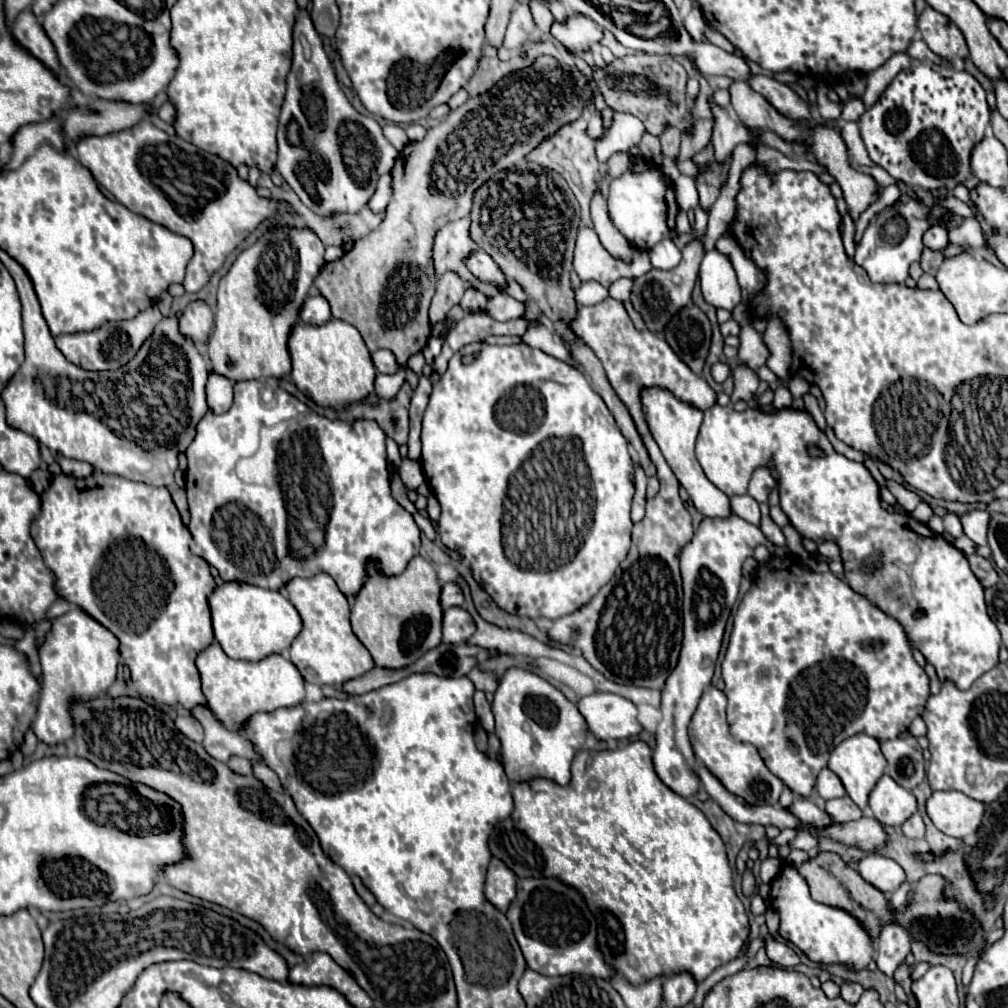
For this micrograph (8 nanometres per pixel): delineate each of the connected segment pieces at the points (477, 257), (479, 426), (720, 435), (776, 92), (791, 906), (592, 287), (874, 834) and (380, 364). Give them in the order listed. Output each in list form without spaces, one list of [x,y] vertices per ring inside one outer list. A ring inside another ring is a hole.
[[[477,250],[475,254],[471,254],[467,258],[467,266],[469,270],[481,280],[481,282],[489,282],[495,288],[499,288],[499,292],[505,292],[507,288],[507,280],[503,276],[503,272],[499,270],[499,266],[493,262],[493,258],[481,250]]]
[[[467,344],[463,346],[451,360],[447,372],[441,376],[437,384],[433,384],[433,394],[429,398],[427,410],[423,414],[421,424],[421,464],[429,486],[433,488],[439,504],[441,504],[441,518],[439,518],[439,536],[443,544],[451,550],[457,550],[471,562],[471,570],[475,580],[483,586],[487,594],[509,614],[529,616],[529,618],[551,618],[557,620],[565,614],[575,612],[583,604],[587,604],[601,586],[605,586],[631,544],[631,528],[633,522],[629,518],[631,500],[635,494],[633,486],[633,460],[627,450],[627,440],[621,434],[613,414],[605,406],[603,398],[591,388],[585,374],[577,370],[571,362],[557,360],[555,356],[545,354],[543,350],[531,348],[527,344],[511,344],[511,346],[489,346],[489,344]],[[467,354],[477,354],[473,362],[465,362]],[[499,410],[519,410],[521,414],[505,414],[505,420],[497,420]],[[509,498],[509,514],[505,518],[505,500]],[[583,502],[591,502],[589,510],[583,510]]]
[[[715,404],[705,410],[699,438],[695,442],[695,456],[705,476],[727,496],[745,494],[755,468],[775,468],[779,478],[781,508],[789,516],[791,524],[805,538],[815,540],[817,544],[825,540],[835,540],[839,544],[845,564],[845,578],[851,588],[865,594],[875,606],[895,616],[903,624],[911,644],[917,646],[925,660],[935,666],[941,680],[949,678],[957,684],[957,688],[967,690],[981,674],[999,664],[999,630],[987,614],[983,586],[971,572],[965,554],[911,516],[883,510],[879,486],[871,472],[861,462],[849,460],[835,452],[807,410],[781,408],[763,412],[761,408],[747,408],[737,412],[731,406]],[[809,446],[821,448],[823,456],[811,456],[807,450]]]
[[[753,74],[747,78],[747,82],[751,84],[751,88],[759,94],[763,94],[779,112],[793,116],[795,120],[807,120],[809,114],[809,106],[805,100],[801,100],[791,88],[787,88],[785,84],[769,78],[769,76],[761,76],[761,74]]]
[[[785,862],[779,874],[771,880],[771,906],[779,914],[779,934],[799,946],[813,962],[819,964],[847,964],[853,970],[867,968],[873,954],[873,940],[863,926],[845,910],[819,904],[811,898],[807,880],[799,874],[795,864]]]
[[[583,282],[581,288],[575,292],[575,300],[579,306],[593,306],[603,302],[609,296],[609,290],[599,282]]]
[[[859,818],[855,822],[847,822],[847,824],[835,824],[825,828],[823,832],[819,830],[811,830],[811,834],[821,834],[821,836],[829,836],[837,842],[843,842],[847,846],[859,846],[863,850],[873,850],[885,844],[885,830],[883,826],[875,820],[875,818]]]
[[[377,350],[371,354],[371,358],[381,374],[395,374],[399,370],[399,364],[395,360],[395,354],[391,354],[391,350]]]

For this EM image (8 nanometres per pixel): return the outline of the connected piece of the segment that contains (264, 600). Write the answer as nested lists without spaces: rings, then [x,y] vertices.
[[[225,582],[219,586],[209,596],[209,606],[213,614],[215,640],[227,656],[237,660],[257,662],[269,654],[281,654],[303,628],[299,612],[283,594],[243,582]]]

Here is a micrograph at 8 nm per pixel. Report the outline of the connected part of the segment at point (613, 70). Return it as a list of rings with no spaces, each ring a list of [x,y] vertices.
[[[631,54],[615,58],[605,68],[595,68],[593,78],[597,92],[605,104],[615,112],[627,112],[637,116],[645,130],[653,136],[661,136],[667,126],[681,126],[687,114],[687,72],[673,56],[649,56]]]

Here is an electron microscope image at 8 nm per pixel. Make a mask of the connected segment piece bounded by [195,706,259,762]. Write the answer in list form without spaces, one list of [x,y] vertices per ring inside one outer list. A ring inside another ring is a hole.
[[[197,706],[195,708],[195,718],[201,722],[201,726],[205,730],[203,748],[215,760],[227,762],[231,756],[259,760],[259,756],[255,754],[255,750],[251,746],[251,742],[247,738],[243,738],[239,732],[231,732],[223,724],[215,722],[205,706]]]

